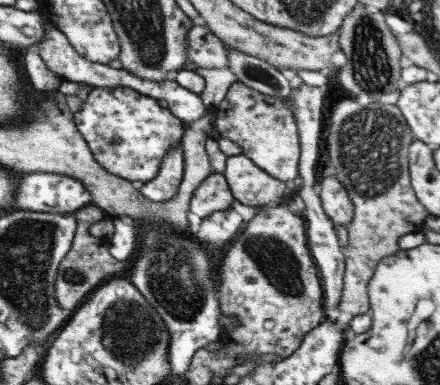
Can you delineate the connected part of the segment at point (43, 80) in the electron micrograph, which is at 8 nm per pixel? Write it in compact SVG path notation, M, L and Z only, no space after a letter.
M37 45L26 47L22 64L24 64L28 81L38 92L47 93L48 91L56 90L59 86L61 80L52 71L46 69L44 62L39 56Z

